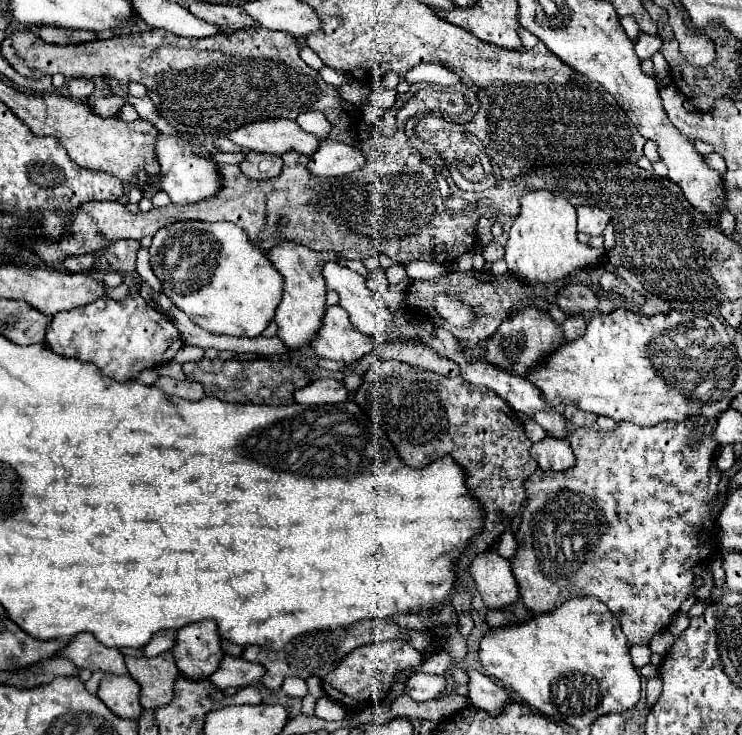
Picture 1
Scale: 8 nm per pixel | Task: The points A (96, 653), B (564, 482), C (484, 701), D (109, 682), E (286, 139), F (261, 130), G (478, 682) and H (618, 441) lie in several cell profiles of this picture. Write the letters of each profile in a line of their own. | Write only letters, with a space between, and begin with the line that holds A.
A
B H
C G
D
E F

